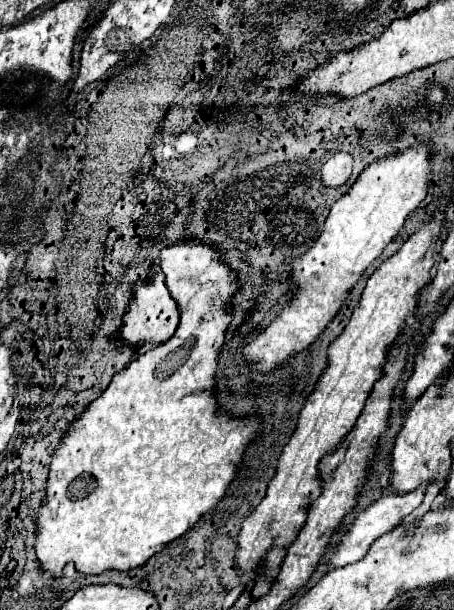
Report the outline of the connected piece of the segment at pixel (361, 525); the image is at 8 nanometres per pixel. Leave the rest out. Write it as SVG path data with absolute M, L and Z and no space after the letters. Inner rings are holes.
M422 484L422 488L416 488L414 492L386 494L386 496L382 496L380 500L376 500L376 502L374 502L372 506L368 506L368 508L356 518L356 522L350 526L348 534L342 538L342 542L340 542L340 546L338 546L338 552L334 552L332 558L328 558L328 564L330 564L332 568L340 568L340 566L346 566L346 564L350 564L350 562L362 560L362 558L368 554L370 546L372 546L380 536L384 536L384 534L388 534L390 530L394 530L412 510L416 510L416 508L422 504L424 494L426 494L426 484Z

